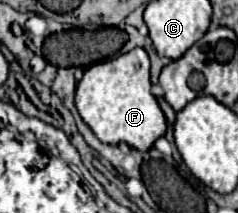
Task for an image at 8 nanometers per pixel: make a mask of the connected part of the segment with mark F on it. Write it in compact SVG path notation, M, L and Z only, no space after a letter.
M141 47L87 67L75 89L75 105L81 119L103 143L127 143L147 151L167 129L165 115L151 93L149 57Z

